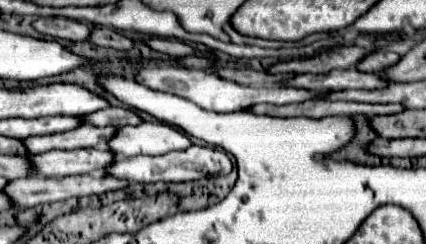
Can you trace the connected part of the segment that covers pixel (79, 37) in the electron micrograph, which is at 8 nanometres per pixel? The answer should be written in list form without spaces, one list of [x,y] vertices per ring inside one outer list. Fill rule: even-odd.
[[[39,17],[33,21],[33,27],[47,37],[55,39],[69,39],[69,41],[85,41],[89,35],[89,27],[79,21],[63,19],[63,17]]]

